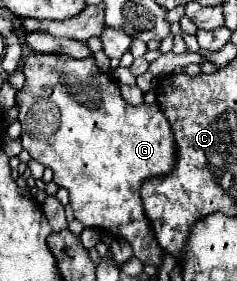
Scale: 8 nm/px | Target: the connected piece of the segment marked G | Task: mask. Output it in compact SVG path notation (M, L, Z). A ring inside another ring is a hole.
M29 53L25 61L19 63L19 67L23 69L25 77L27 77L27 83L25 87L19 91L17 95L17 101L19 101L19 121L23 125L23 133L21 133L21 143L23 143L23 149L29 151L29 155L39 161L41 165L53 169L53 181L59 185L59 187L65 187L69 191L69 199L71 199L71 207L75 211L75 219L79 219L85 227L95 227L95 229L103 229L103 231L109 231L121 239L125 239L131 247L133 247L133 255L137 259L141 259L145 265L161 265L163 263L163 249L161 245L157 243L153 231L151 231L151 225L149 225L149 219L143 211L143 201L141 201L141 185L145 179L151 179L151 177L159 177L159 175L167 175L175 169L175 163L177 163L177 155L175 155L175 137L173 137L173 129L167 121L167 117L163 115L161 107L157 103L153 105L129 105L127 101L123 101L121 93L119 93L119 85L105 73L101 73L95 65L95 59L93 57L85 57L85 59L69 59L69 57L57 57L55 53Z

